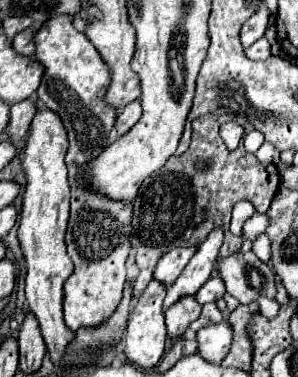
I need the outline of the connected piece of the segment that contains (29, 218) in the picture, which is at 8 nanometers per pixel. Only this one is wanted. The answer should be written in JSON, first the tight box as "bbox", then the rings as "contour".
{"bbox":[19,109,73,361],"contour":[[[37,109],[33,117],[27,145],[21,151],[21,169],[27,177],[25,193],[23,193],[23,207],[19,219],[19,245],[27,265],[25,277],[25,297],[29,309],[39,321],[41,335],[47,343],[47,351],[53,361],[57,361],[65,349],[65,345],[73,339],[73,331],[67,329],[63,321],[63,283],[73,273],[73,263],[65,251],[65,231],[69,219],[69,199],[71,199],[71,185],[67,179],[65,155],[67,155],[67,135],[65,127],[61,127],[59,115],[53,115],[49,109]]]}

